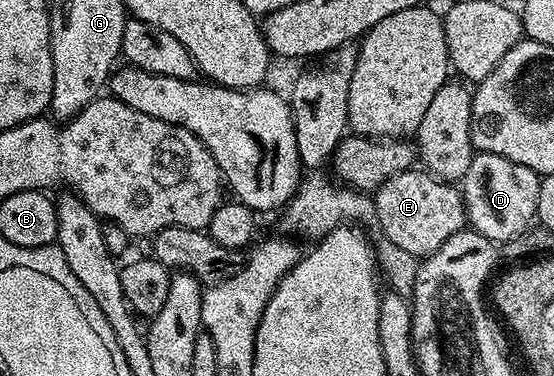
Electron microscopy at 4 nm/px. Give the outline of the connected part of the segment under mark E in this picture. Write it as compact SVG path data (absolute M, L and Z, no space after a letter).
M411 168L384 180L372 197L384 236L388 236L396 248L404 248L404 252L419 260L437 252L444 240L467 225L461 189L422 168Z

